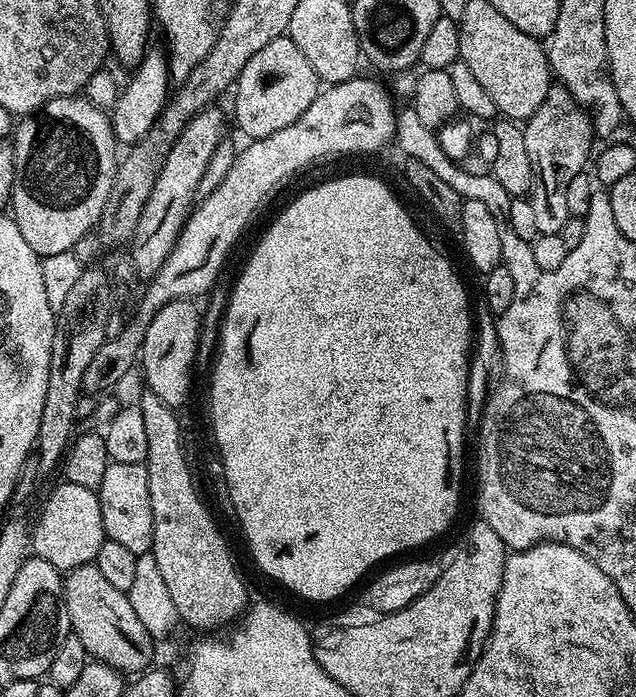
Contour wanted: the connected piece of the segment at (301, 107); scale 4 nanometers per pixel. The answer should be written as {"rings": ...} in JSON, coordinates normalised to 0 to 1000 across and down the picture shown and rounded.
{"rings":[[[453,50],[431,55],[420,66],[412,66],[371,113],[371,178],[385,189],[390,201],[418,198],[437,192],[437,187],[469,175],[487,154],[487,146],[505,132],[503,113],[494,106],[494,95],[475,83],[475,72],[462,66]]]}

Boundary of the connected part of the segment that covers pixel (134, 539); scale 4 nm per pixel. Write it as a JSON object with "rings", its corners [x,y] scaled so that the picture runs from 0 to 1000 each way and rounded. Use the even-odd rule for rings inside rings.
{"rings":[[[171,664],[154,702],[160,726],[164,768],[171,775],[200,783],[203,789],[226,793],[239,791],[239,727],[233,669],[225,666]]]}

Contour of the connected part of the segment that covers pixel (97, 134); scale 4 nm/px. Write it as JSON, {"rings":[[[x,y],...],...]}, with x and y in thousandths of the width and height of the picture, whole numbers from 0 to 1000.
{"rings":[[[131,136],[93,138],[83,143],[72,145],[66,159],[55,171],[38,169],[24,179],[22,211],[25,214],[25,242],[22,244],[22,273],[16,288],[16,308],[25,317],[28,330],[35,330],[35,341],[41,341],[41,347],[47,347],[47,359],[53,359],[58,367],[64,370],[79,364],[112,362],[116,347],[123,347],[123,341],[129,341],[156,323],[160,296],[167,296],[167,284],[173,278],[176,263],[182,254],[182,238],[186,234],[186,218],[182,224],[182,217],[186,217],[186,208],[182,197],[176,191],[176,174],[171,162],[162,155],[149,155],[140,143],[132,142]]]}

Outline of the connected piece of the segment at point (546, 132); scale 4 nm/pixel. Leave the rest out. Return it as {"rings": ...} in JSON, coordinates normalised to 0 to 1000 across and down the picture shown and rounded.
{"rings":[[[871,121],[866,122],[846,158],[825,174],[822,185],[827,221],[832,222],[836,244],[838,271],[833,286],[840,296],[841,319],[844,319],[849,336],[881,334],[895,310],[890,301],[890,268],[896,264],[898,257],[917,248],[917,240],[928,221],[931,201],[934,202],[931,174],[926,171],[925,162],[906,148],[906,143],[887,128],[885,122]]]}

